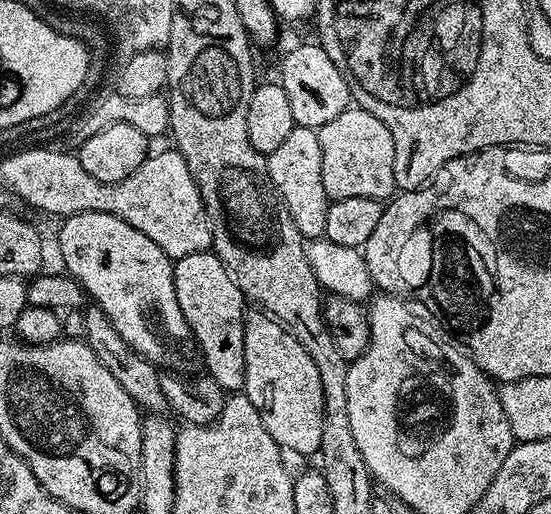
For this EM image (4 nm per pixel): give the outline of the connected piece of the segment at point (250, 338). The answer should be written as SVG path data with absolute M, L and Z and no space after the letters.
M250 310L246 314L246 321L244 322L244 370L246 371L244 394L250 399L252 406L256 406L268 434L272 434L272 438L278 443L278 447L287 453L299 452L302 456L315 455L320 446L320 430L324 426L324 390L320 386L320 370L316 370L316 362L312 362L308 350L304 350L302 343L280 321L275 320L273 316L261 310Z

